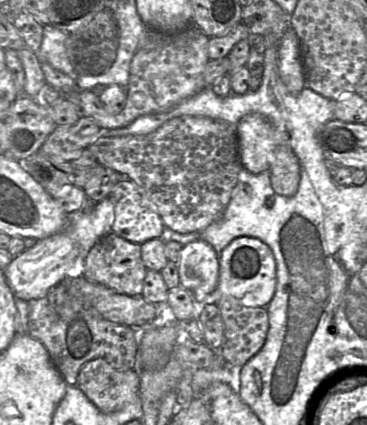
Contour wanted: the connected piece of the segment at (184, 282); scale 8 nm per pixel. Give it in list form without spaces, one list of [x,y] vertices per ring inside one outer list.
[[[198,239],[182,247],[178,261],[180,285],[200,303],[218,285],[219,254],[208,242]]]

